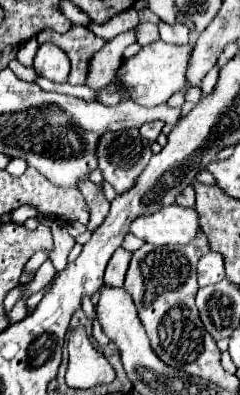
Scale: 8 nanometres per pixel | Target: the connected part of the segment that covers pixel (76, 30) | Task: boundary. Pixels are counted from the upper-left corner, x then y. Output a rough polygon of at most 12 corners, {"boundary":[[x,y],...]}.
{"boundary":[[88,27],[42,31],[40,43],[68,53],[70,85],[84,85],[90,59],[106,43]]}

